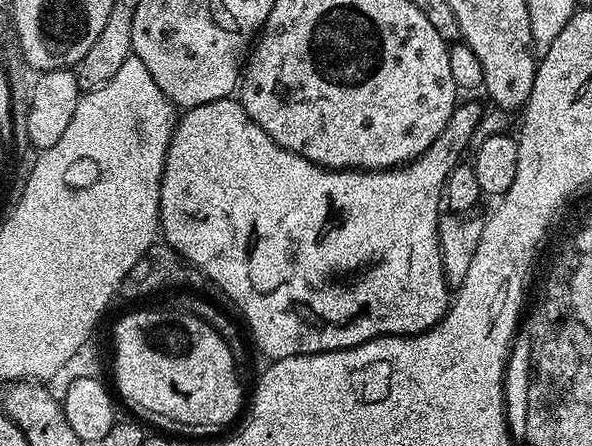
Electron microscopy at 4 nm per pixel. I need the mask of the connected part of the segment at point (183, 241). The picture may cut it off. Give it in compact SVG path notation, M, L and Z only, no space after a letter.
M229 97L203 103L197 107L189 107L176 120L176 127L172 130L172 140L168 146L168 156L164 162L164 172L160 182L160 230L163 242L167 246L174 248L186 261L190 261L203 273L205 280L209 284L217 283L224 290L224 295L244 314L244 319L248 322L248 327L252 330L252 339L256 342L256 347L265 355L265 360L275 361L286 357L298 357L299 355L313 355L314 353L326 353L327 351L337 351L338 349L350 349L354 345L362 345L366 341L376 339L380 335L417 335L423 331L428 331L442 318L450 306L450 288L444 270L442 269L442 253L440 252L440 216L442 214L442 196L444 193L444 182L448 179L448 174L456 168L456 164L465 158L464 150L473 146L474 140L470 137L460 137L460 127L446 125L438 137L420 154L418 159L412 160L398 167L393 167L386 171L361 171L359 169L349 169L347 171L329 171L327 167L320 167L316 163L311 163L306 157L295 155L293 151L287 151L285 147L280 147L267 135L260 126L246 113L244 106L235 98Z

